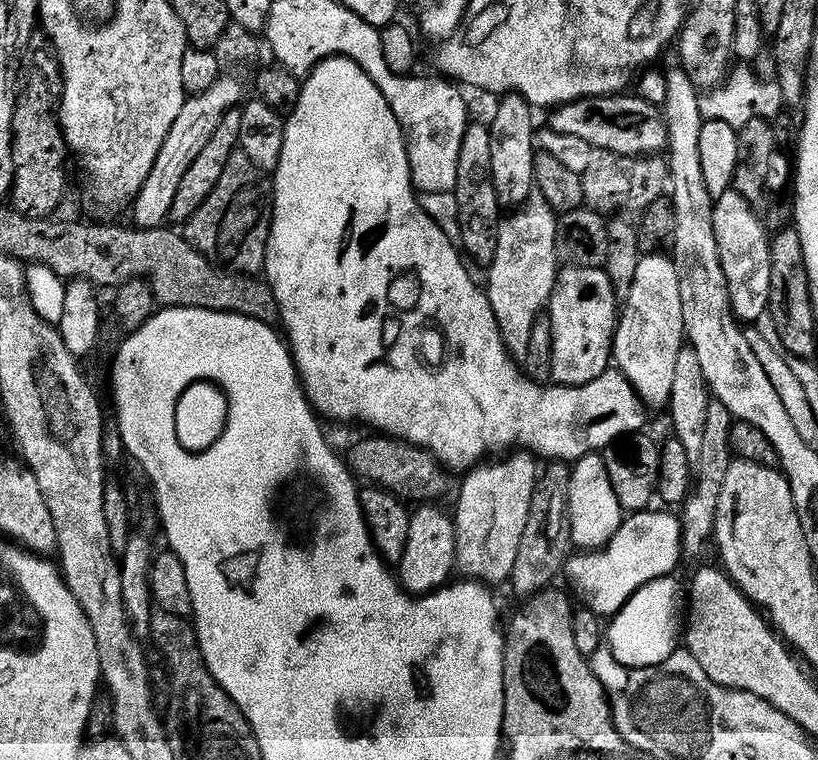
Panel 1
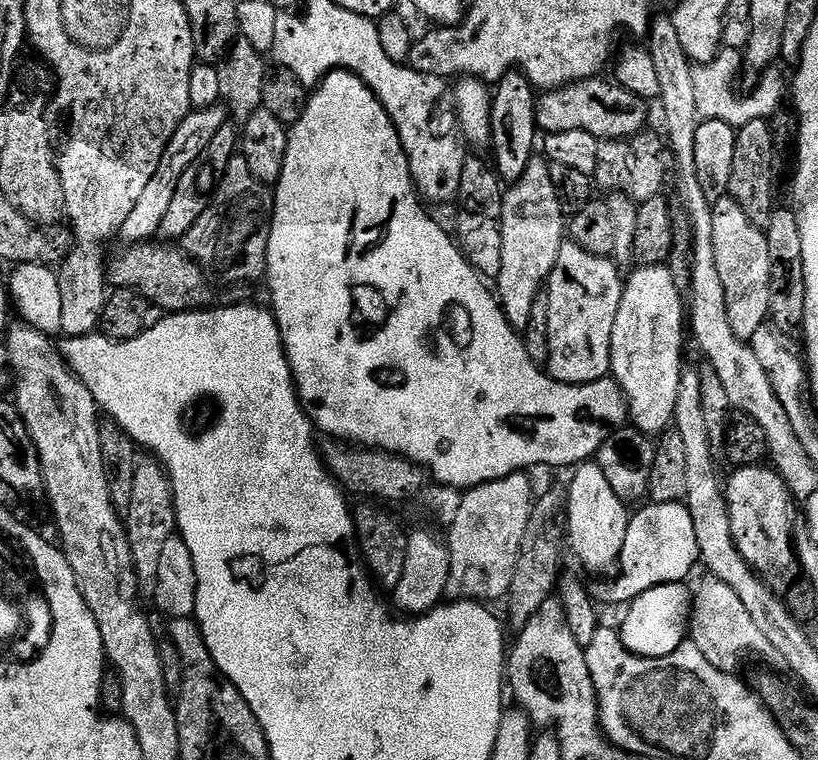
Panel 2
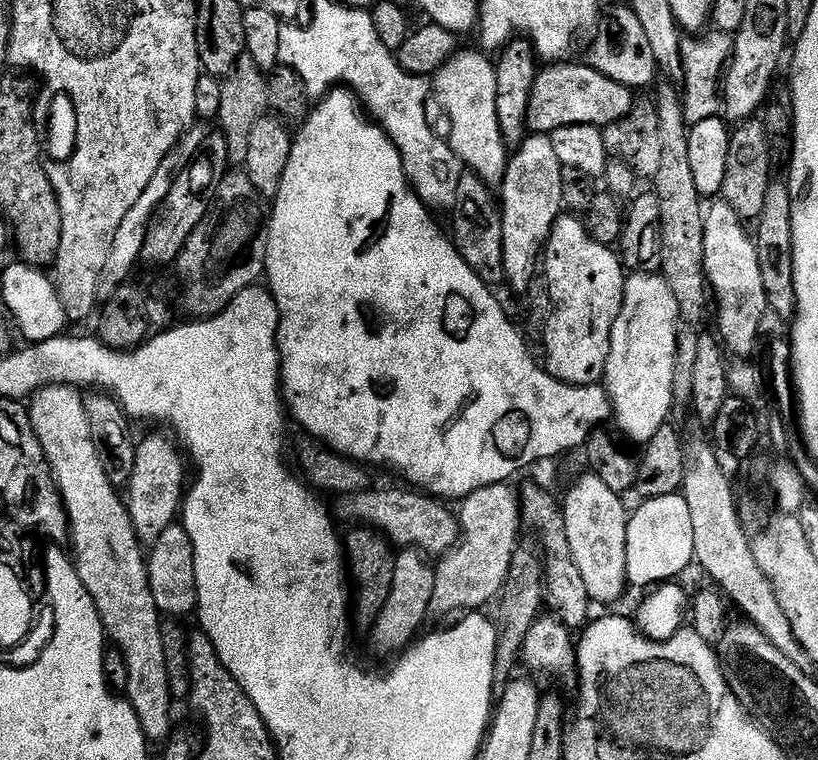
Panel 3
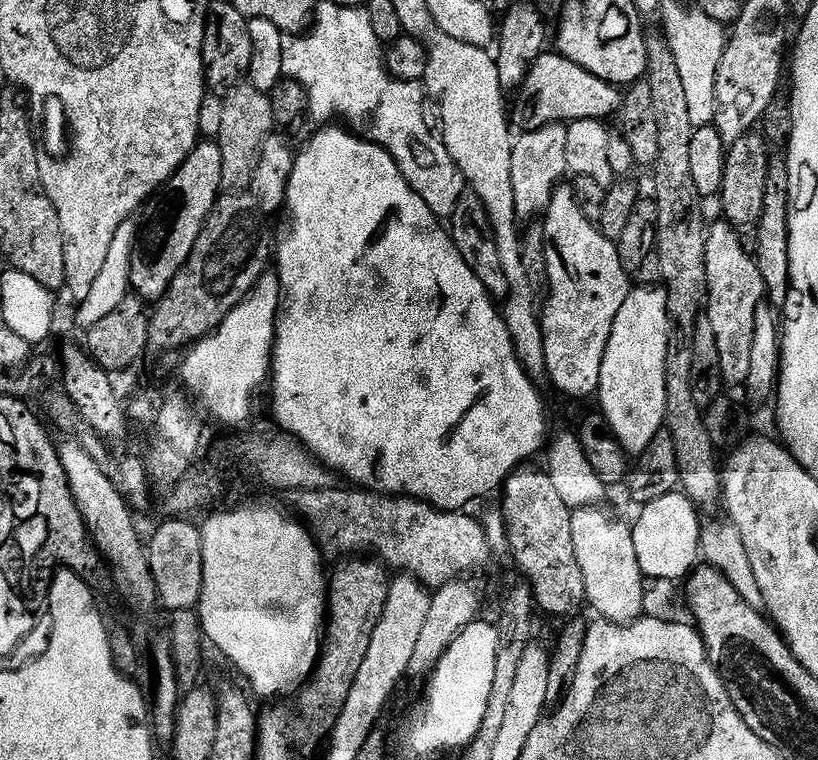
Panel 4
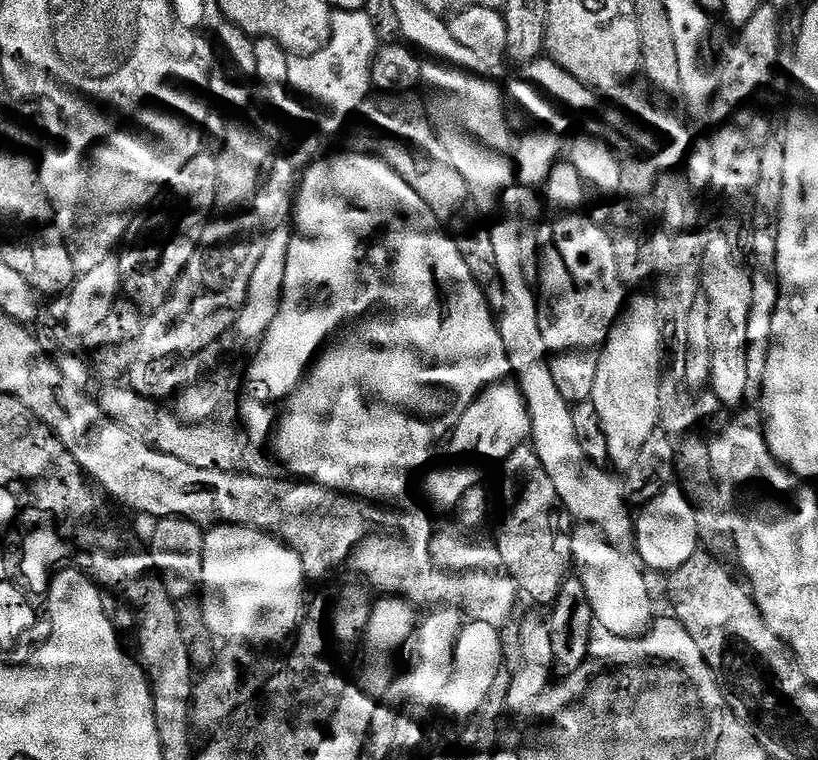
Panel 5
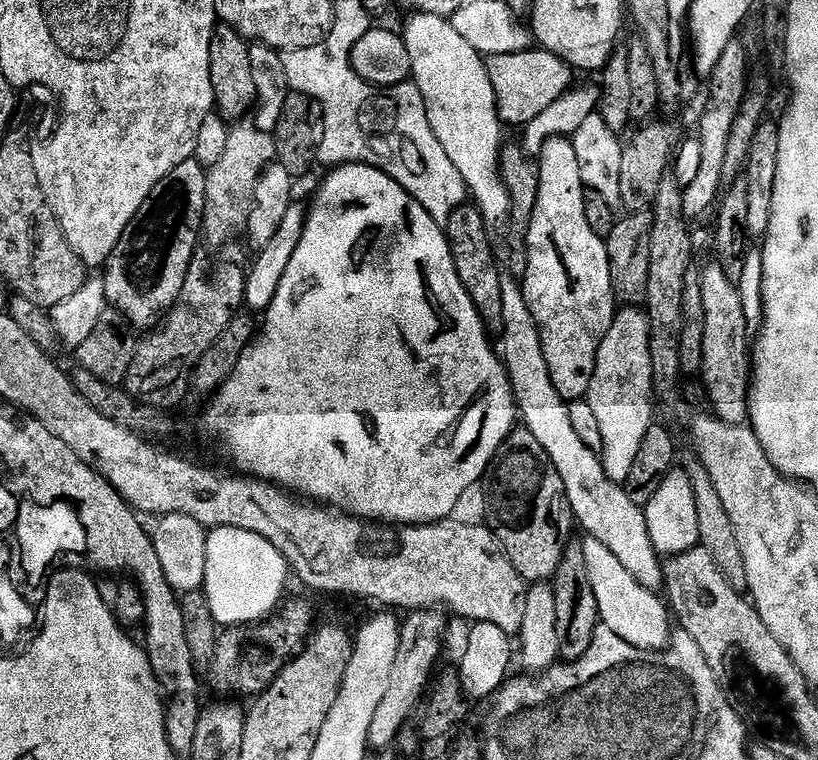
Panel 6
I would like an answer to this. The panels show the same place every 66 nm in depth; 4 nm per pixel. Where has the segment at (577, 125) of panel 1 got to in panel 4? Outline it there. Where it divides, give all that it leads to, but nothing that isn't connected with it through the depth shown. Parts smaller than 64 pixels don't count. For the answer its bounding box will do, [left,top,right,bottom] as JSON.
[510,50,622,130]

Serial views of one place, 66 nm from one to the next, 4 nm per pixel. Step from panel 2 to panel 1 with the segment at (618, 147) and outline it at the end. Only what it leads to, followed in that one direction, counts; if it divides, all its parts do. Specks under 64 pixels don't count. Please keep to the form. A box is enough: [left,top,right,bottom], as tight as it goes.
[582,150,670,214]

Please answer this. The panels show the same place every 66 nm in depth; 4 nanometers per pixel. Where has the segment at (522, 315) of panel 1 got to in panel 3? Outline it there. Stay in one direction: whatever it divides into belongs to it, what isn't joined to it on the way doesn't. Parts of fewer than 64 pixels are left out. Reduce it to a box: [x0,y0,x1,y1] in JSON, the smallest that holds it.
[498,134,565,290]

